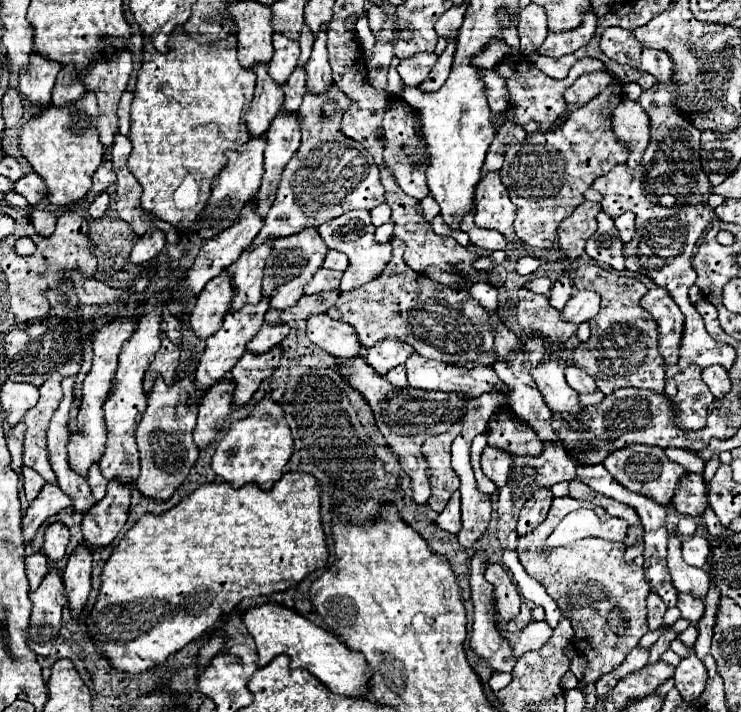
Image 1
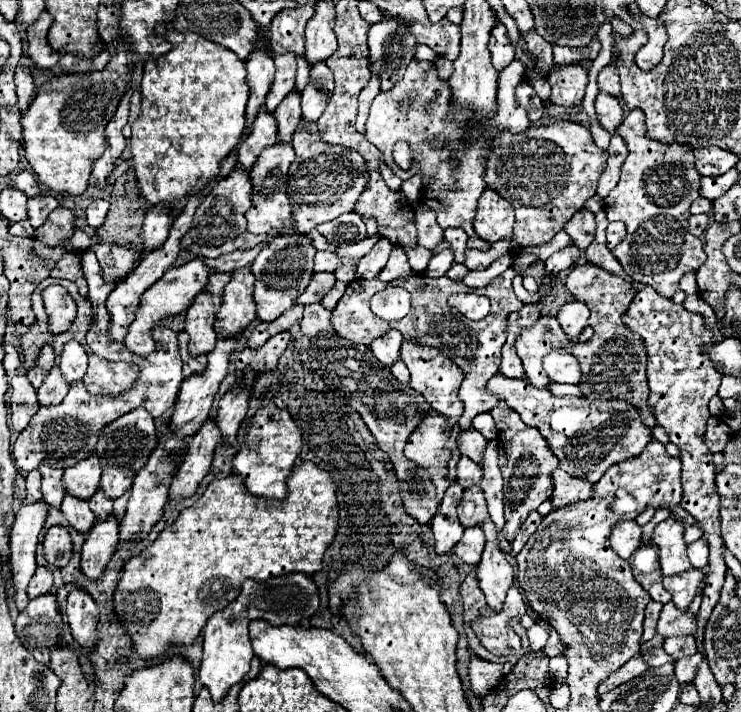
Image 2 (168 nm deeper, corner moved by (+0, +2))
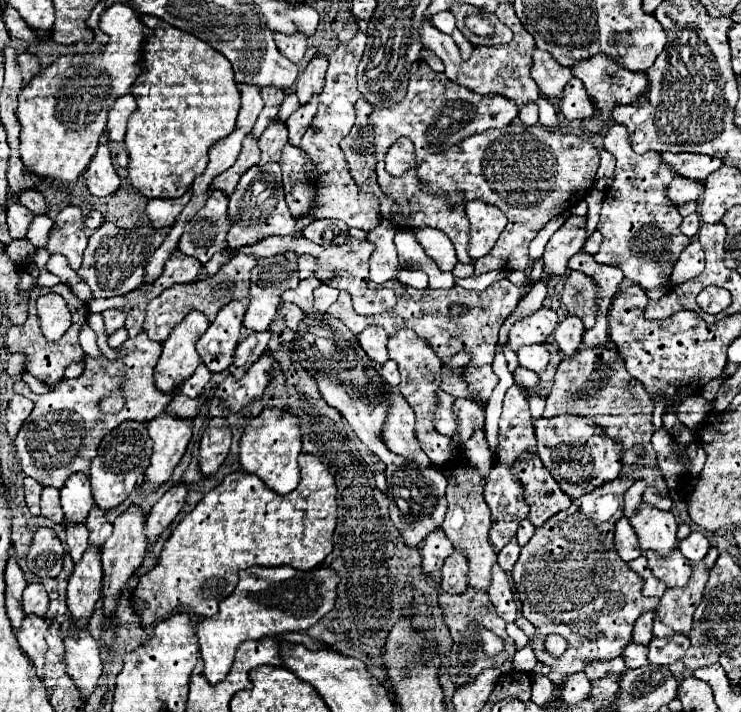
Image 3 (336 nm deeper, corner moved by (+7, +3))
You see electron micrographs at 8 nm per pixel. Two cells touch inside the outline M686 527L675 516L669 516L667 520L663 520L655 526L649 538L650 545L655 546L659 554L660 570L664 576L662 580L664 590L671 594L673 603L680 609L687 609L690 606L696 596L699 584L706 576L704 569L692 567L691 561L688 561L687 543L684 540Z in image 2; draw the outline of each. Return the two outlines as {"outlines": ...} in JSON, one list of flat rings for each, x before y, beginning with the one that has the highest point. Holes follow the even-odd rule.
{"outlines":[[[669,516,667,520,655,526,651,533,649,543,657,549,663,576,677,576,692,568,684,540,686,527,675,516]],[[692,567,682,574,677,574,677,576,664,576,662,584,664,590,671,594,675,606,687,609,693,602,698,591,697,588,704,576,706,576,704,569]]]}

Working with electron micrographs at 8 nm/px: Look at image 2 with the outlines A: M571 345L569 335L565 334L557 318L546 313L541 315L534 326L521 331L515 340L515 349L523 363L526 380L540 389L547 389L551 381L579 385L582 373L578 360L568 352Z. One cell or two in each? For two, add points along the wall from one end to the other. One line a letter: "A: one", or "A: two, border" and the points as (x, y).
A: two, border (567, 349), (554, 348), (541, 360), (545, 373), (552, 380)

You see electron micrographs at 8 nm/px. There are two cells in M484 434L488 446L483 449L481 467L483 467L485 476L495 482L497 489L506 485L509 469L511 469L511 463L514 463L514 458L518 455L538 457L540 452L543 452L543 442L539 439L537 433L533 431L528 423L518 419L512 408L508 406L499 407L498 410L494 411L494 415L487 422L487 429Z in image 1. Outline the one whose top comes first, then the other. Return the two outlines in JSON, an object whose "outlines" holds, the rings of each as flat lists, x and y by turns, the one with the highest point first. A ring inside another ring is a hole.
{"outlines":[[[502,406,494,411,485,431,487,445,518,455,538,457,543,442,528,425,516,417,511,407]],[[489,445,483,449,483,455,481,455,483,473,487,478,495,482,497,489,506,485,511,463,514,463,514,458,516,457,513,453]]]}

